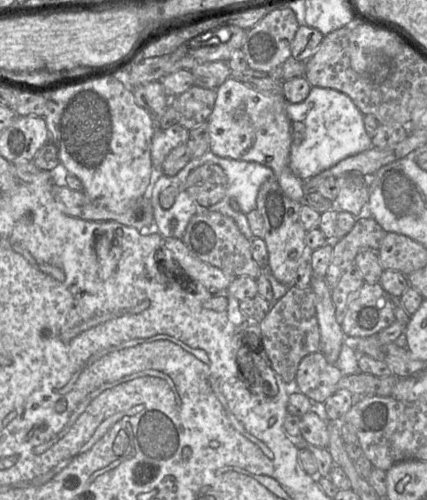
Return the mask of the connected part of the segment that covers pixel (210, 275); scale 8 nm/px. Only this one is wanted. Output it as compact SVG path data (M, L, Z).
M166 238L164 247L171 252L186 275L208 290L227 290L231 280L235 278L200 260L188 249L182 239Z

